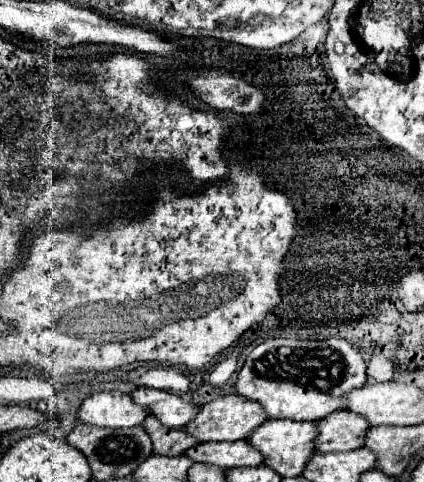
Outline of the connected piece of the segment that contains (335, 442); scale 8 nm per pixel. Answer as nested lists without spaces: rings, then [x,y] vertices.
[[[342,410],[326,416],[326,420],[318,420],[318,440],[316,450],[320,452],[336,452],[336,450],[356,450],[366,442],[366,432],[370,430],[370,422],[366,418],[356,416],[354,412]]]

